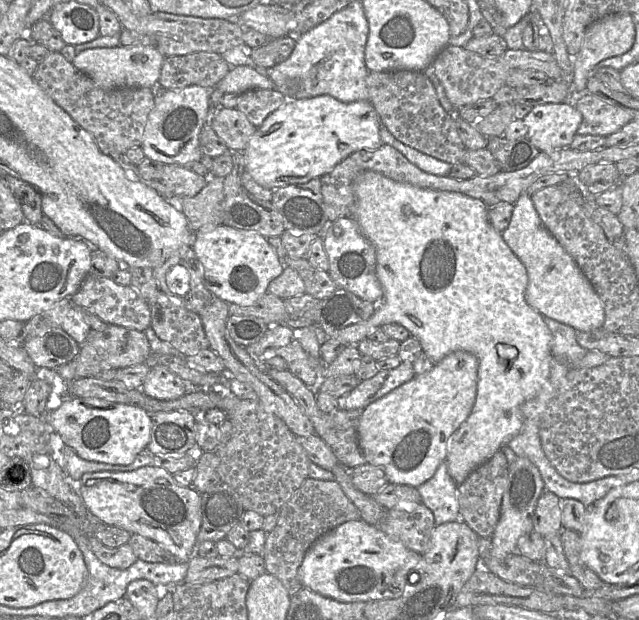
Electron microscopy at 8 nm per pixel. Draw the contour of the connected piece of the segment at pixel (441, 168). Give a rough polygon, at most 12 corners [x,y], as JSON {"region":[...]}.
{"region":[[381,123],[380,138],[424,172],[448,176],[452,164],[396,139]]}

